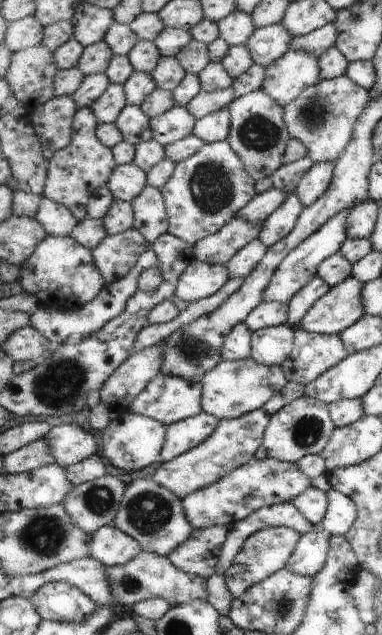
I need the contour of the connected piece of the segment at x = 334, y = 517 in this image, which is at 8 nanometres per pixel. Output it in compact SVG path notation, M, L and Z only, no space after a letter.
M332 487L328 492L331 504L322 527L333 536L346 535L359 519L359 505L339 489Z

